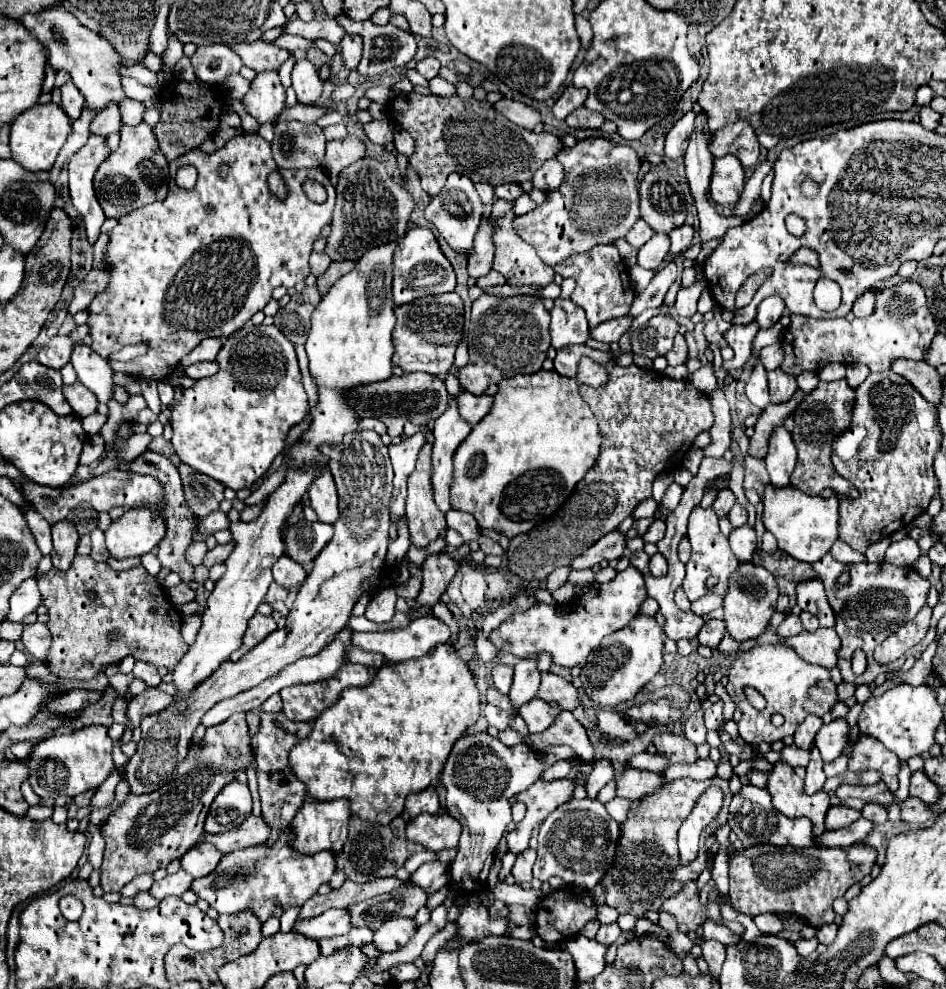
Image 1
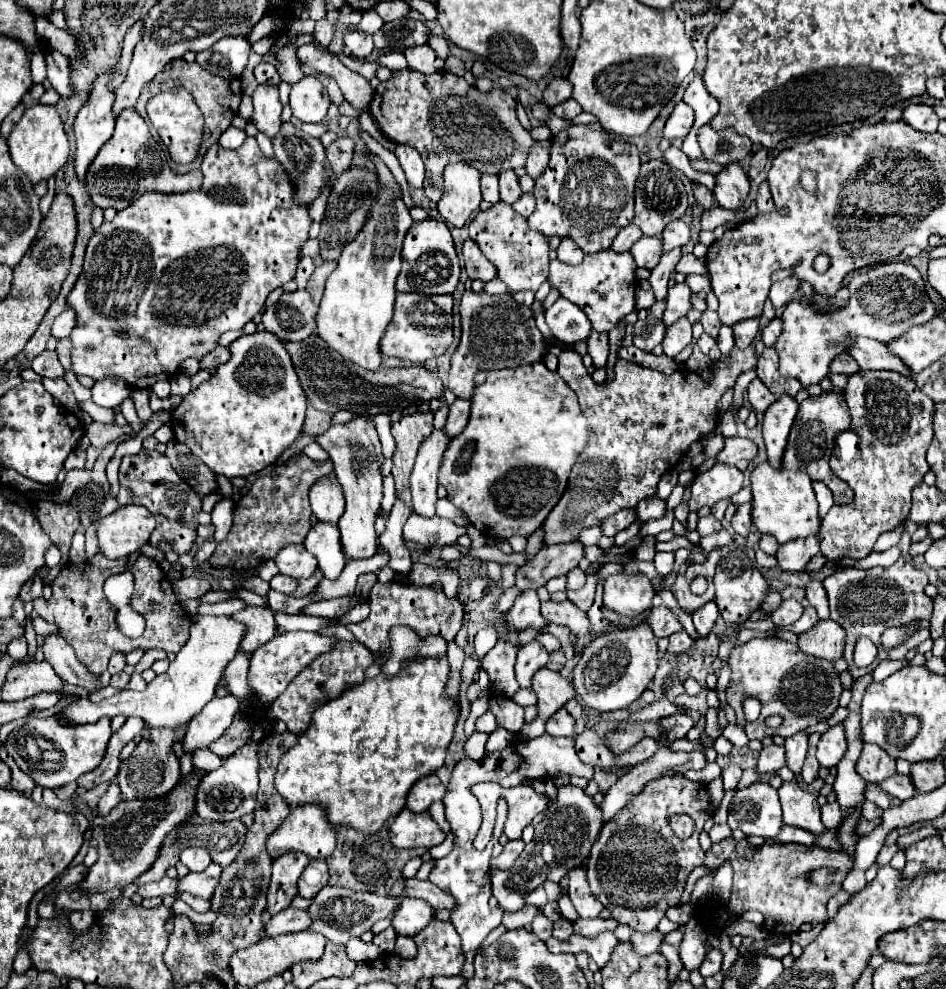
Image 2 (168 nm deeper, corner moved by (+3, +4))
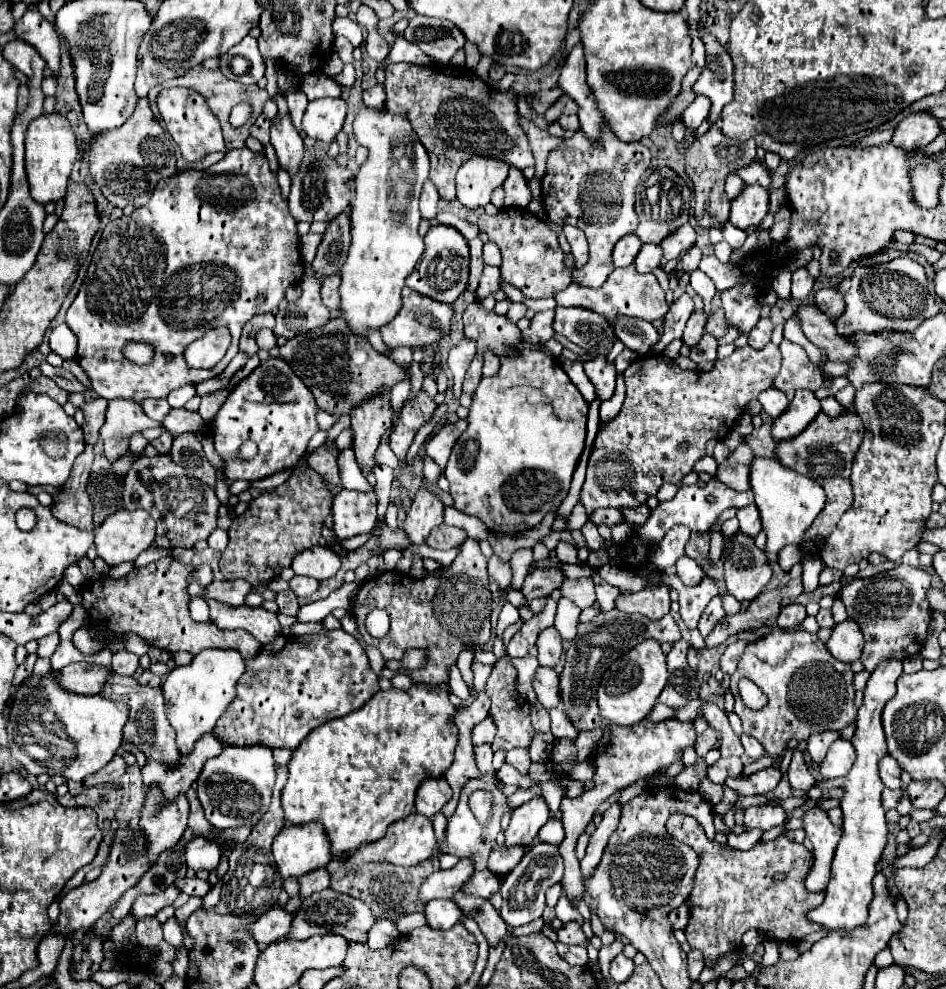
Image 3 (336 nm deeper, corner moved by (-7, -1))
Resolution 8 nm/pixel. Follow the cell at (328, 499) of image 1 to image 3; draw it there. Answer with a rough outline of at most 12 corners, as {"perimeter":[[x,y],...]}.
{"perimeter":[[340,490],[332,502],[338,538],[376,526],[372,492]]}

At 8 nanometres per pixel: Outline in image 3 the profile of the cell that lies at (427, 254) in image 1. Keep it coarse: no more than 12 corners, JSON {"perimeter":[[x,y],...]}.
{"perimeter":[[434,224],[406,286],[458,300],[470,268],[466,238]]}

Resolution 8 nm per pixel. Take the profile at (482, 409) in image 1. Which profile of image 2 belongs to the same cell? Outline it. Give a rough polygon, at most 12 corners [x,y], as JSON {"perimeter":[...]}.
{"perimeter":[[456,399],[444,425],[456,437],[468,423],[470,401]]}

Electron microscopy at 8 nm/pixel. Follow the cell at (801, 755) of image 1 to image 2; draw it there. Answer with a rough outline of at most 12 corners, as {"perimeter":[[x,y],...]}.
{"perimeter":[[762,747],[756,773],[776,773],[784,767],[784,749]]}

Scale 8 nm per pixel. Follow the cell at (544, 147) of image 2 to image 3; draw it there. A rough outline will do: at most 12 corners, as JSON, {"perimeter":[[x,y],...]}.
{"perimeter":[[534,122],[520,124],[536,160],[536,178],[546,172],[548,154],[562,142]]}

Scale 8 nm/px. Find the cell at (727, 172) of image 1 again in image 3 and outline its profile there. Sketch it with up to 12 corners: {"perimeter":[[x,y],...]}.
{"perimeter":[[744,186],[732,200],[730,222],[740,230],[768,214],[768,190]]}

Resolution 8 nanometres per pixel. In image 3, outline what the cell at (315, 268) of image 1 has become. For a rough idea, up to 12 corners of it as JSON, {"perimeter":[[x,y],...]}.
{"perimeter":[[308,232],[300,238],[300,252],[306,266],[312,264],[320,234]]}

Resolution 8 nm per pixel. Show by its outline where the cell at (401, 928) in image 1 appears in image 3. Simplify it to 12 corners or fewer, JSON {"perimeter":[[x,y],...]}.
{"perimeter":[[454,900],[426,904],[428,926],[452,928],[462,916]]}

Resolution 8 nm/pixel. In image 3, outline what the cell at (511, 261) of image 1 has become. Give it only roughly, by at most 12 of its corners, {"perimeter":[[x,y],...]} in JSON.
{"perimeter":[[522,208],[480,214],[526,298],[572,282],[558,234]]}

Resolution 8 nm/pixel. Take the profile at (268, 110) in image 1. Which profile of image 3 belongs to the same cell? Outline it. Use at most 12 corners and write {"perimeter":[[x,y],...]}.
{"perimeter":[[276,114],[270,144],[280,166],[294,176],[304,142],[290,114]]}

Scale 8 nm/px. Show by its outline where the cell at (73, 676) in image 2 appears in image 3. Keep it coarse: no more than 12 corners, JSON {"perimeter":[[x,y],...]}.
{"perimeter":[[110,680],[100,696],[126,702],[128,738],[144,756],[178,762],[162,690]]}

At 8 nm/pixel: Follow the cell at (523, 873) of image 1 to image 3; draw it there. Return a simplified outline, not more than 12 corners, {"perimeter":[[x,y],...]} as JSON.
{"perimeter":[[494,846],[488,868],[510,874],[524,856],[522,846]]}

